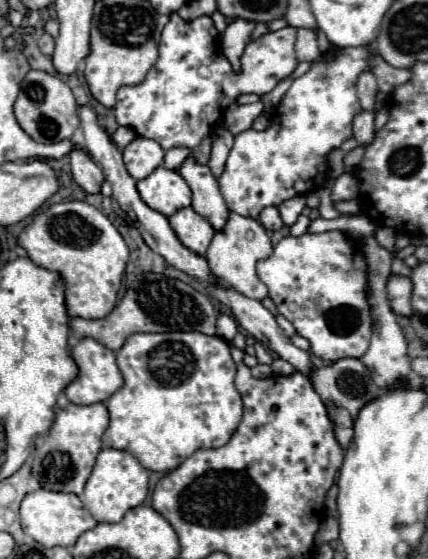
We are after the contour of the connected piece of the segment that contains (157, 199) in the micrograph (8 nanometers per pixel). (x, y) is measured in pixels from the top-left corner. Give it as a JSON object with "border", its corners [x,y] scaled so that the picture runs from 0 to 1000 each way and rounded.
{"border":[[[371,297],[343,318],[325,322],[320,340],[348,372],[376,379],[390,390],[446,365],[446,336],[428,315],[381,297]]]}

